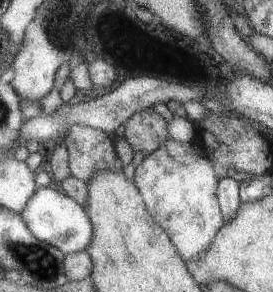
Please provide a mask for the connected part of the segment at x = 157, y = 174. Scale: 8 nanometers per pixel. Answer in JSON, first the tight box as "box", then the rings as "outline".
{"box":[135,139,226,262],"outline":[[[169,139],[155,153],[145,156],[135,172],[135,181],[153,217],[171,234],[188,262],[199,259],[213,247],[226,221],[219,197],[221,179],[217,165],[208,154],[200,155],[194,146]]]}

